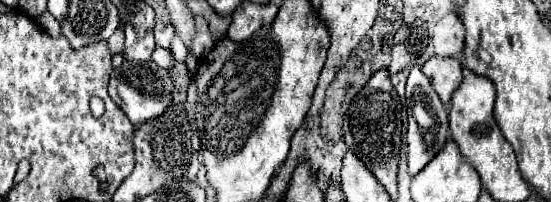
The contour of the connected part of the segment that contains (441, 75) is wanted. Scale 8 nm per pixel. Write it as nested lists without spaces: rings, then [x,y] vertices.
[[[431,56],[423,66],[423,74],[431,80],[435,92],[439,94],[441,102],[449,106],[451,94],[457,90],[457,86],[463,80],[461,74],[461,62],[457,58],[441,58],[441,56]]]

